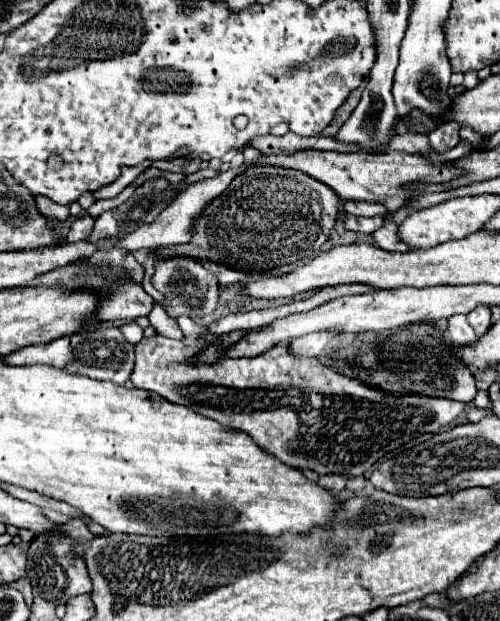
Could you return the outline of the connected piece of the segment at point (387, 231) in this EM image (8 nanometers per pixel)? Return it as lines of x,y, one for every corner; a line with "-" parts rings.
390,214
388,216
384,216
384,226
382,228
378,228
372,236
374,236
374,240
376,240
376,244
382,248
382,250
390,250
390,252
406,252
406,250
410,250
404,242
400,242
398,240
398,236
396,236
396,230
398,230
398,226
392,222
392,220
388,220
390,218

